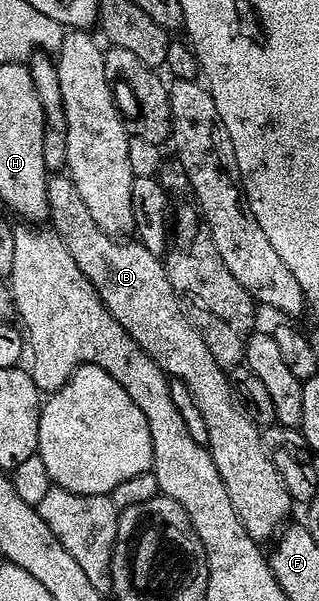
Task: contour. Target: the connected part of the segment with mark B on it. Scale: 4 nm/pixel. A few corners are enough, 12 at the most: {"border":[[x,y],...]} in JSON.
{"border":[[68,175],[49,221],[105,309],[195,395],[227,499],[272,542],[294,499],[162,258],[91,219]]}

